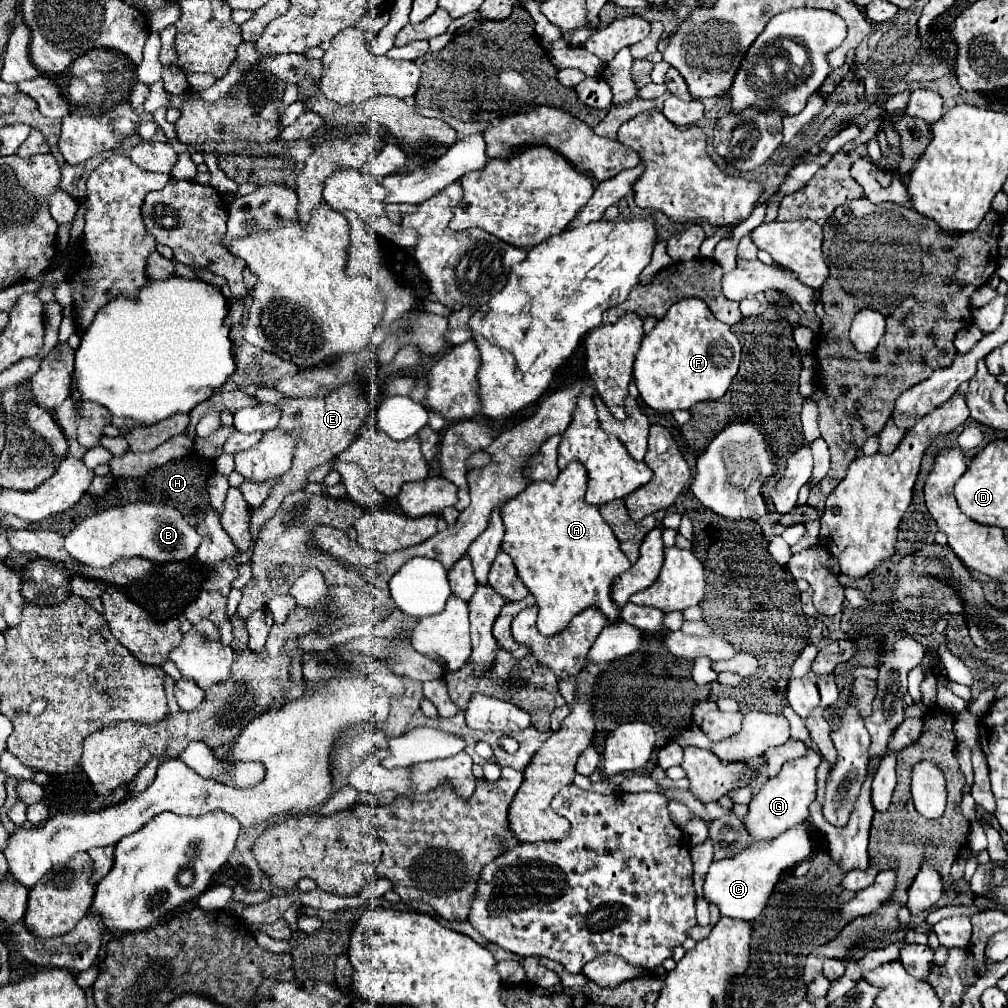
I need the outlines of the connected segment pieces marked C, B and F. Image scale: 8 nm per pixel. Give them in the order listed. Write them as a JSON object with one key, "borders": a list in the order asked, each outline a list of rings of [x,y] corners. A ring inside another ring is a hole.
{"borders":[[[[803,824],[791,826],[771,842],[757,842],[745,848],[743,852],[735,854],[733,858],[715,860],[703,884],[705,898],[719,906],[721,916],[755,920],[767,906],[769,896],[775,890],[783,870],[791,870],[799,862],[807,860],[811,852],[813,852],[813,842],[811,842],[809,828]]],[[[135,502],[125,506],[107,508],[99,514],[85,518],[77,524],[69,536],[65,536],[67,552],[81,564],[93,568],[105,568],[119,558],[147,558],[151,562],[183,562],[191,558],[199,546],[197,530],[185,520],[185,516],[165,504]]],[[[685,298],[673,304],[657,326],[643,336],[633,362],[633,376],[641,400],[657,412],[687,410],[699,402],[719,400],[739,370],[741,344],[731,328],[717,318],[705,302]]]]}

